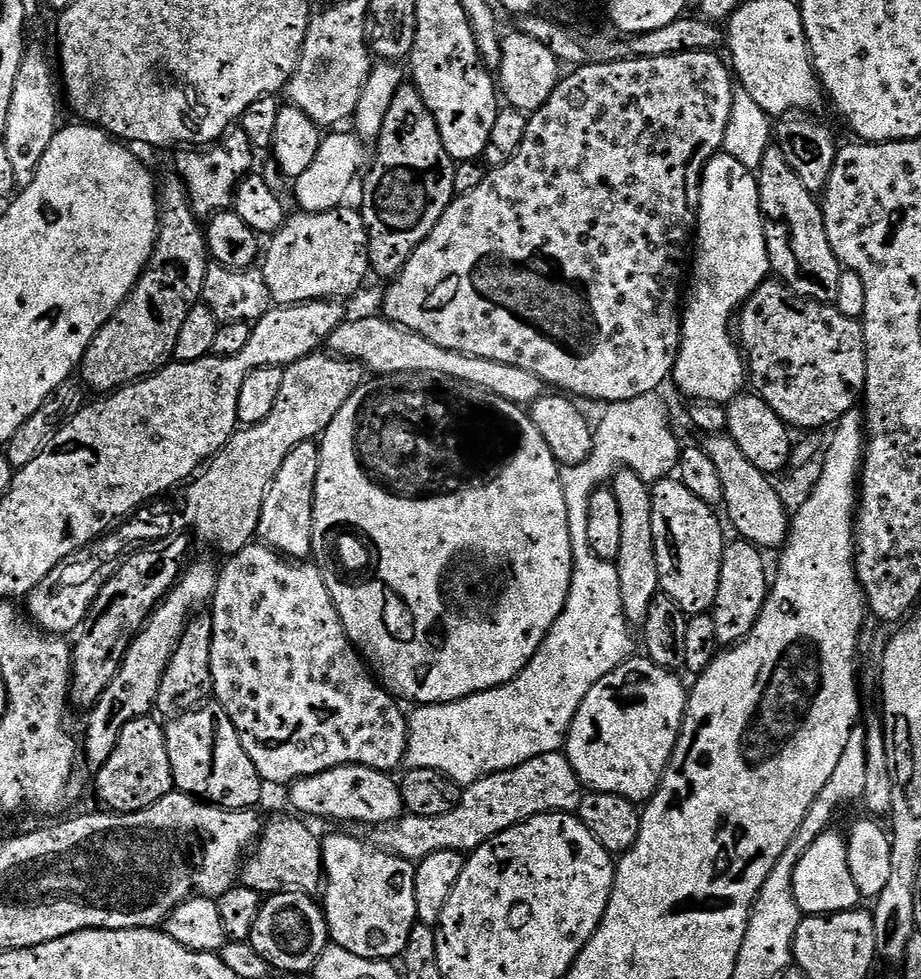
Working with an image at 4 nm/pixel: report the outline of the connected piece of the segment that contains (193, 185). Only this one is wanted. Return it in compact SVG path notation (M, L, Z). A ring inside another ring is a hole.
M240 126L233 127L224 133L221 140L199 150L184 150L176 160L175 171L188 190L188 203L197 218L211 218L217 212L226 212L233 207L238 186L244 177L253 171L257 153L247 140Z

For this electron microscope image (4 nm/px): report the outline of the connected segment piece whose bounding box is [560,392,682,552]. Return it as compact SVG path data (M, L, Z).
M660 392L642 394L639 398L623 400L607 405L592 434L591 454L586 462L561 467L563 497L566 499L567 526L572 544L584 546L590 551L587 537L590 498L599 487L609 483L621 469L634 470L649 484L671 477L678 468L682 444L676 441L674 433L668 429L668 408Z

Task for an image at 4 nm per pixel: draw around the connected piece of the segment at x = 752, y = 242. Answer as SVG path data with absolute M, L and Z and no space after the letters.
M723 154L712 156L704 168L704 177L700 183L699 205L700 209L696 215L694 259L690 264L692 289L689 292L687 289L686 303L682 308L680 353L676 359L674 384L676 380L677 386L688 395L688 398L727 405L735 396L741 395L743 388L740 387L746 384L746 361L734 339L734 317L754 294L754 290L758 290L758 286L770 276L764 213L760 210L760 187L756 184L753 169L742 166L738 158L730 158Z

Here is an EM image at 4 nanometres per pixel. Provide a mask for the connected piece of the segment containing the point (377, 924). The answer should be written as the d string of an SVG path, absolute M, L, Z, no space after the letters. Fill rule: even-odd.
M344 832L323 837L322 907L328 935L331 943L358 954L358 958L392 962L403 957L406 938L418 923L414 902L416 864L364 840Z

